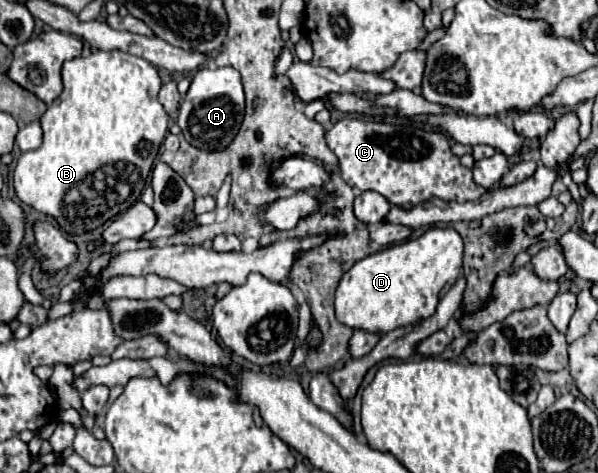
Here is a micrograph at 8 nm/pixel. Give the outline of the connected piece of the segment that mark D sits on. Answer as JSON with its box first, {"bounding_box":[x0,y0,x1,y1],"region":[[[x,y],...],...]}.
{"bounding_box":[335,228,463,332],"region":[[[429,228],[419,238],[379,250],[347,270],[335,292],[337,320],[351,328],[391,332],[429,318],[461,274],[463,240],[453,228]]]}

